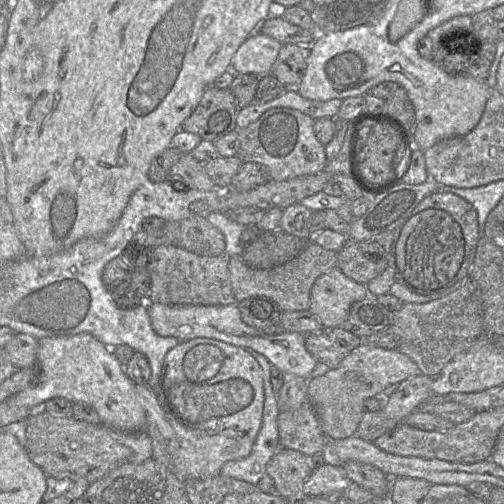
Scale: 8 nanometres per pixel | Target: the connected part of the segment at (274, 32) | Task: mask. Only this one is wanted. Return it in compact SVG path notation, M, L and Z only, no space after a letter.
M269 16L264 20L258 30L284 44L311 45L315 35L307 29L288 22L283 17Z

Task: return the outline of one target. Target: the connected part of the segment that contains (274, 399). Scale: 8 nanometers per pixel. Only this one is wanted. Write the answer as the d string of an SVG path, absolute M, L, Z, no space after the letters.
M245 348L259 363L263 371L263 421L250 454L242 459L226 462L220 474L257 485L266 474L270 459L280 450L277 417L280 412L278 394L272 389L270 375L273 366L263 355Z

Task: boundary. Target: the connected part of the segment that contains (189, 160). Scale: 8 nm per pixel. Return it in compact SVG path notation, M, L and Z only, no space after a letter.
M182 153L170 170L169 180L178 180L187 188L209 191L216 189L208 176L204 163L196 160L191 153Z

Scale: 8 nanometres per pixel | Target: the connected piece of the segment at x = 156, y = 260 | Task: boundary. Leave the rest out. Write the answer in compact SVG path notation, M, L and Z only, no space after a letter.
M161 245L150 251L147 271L151 277L151 293L147 303L165 305L230 305L237 304L230 283L228 264L230 256L223 252L218 256L199 256L177 245Z

